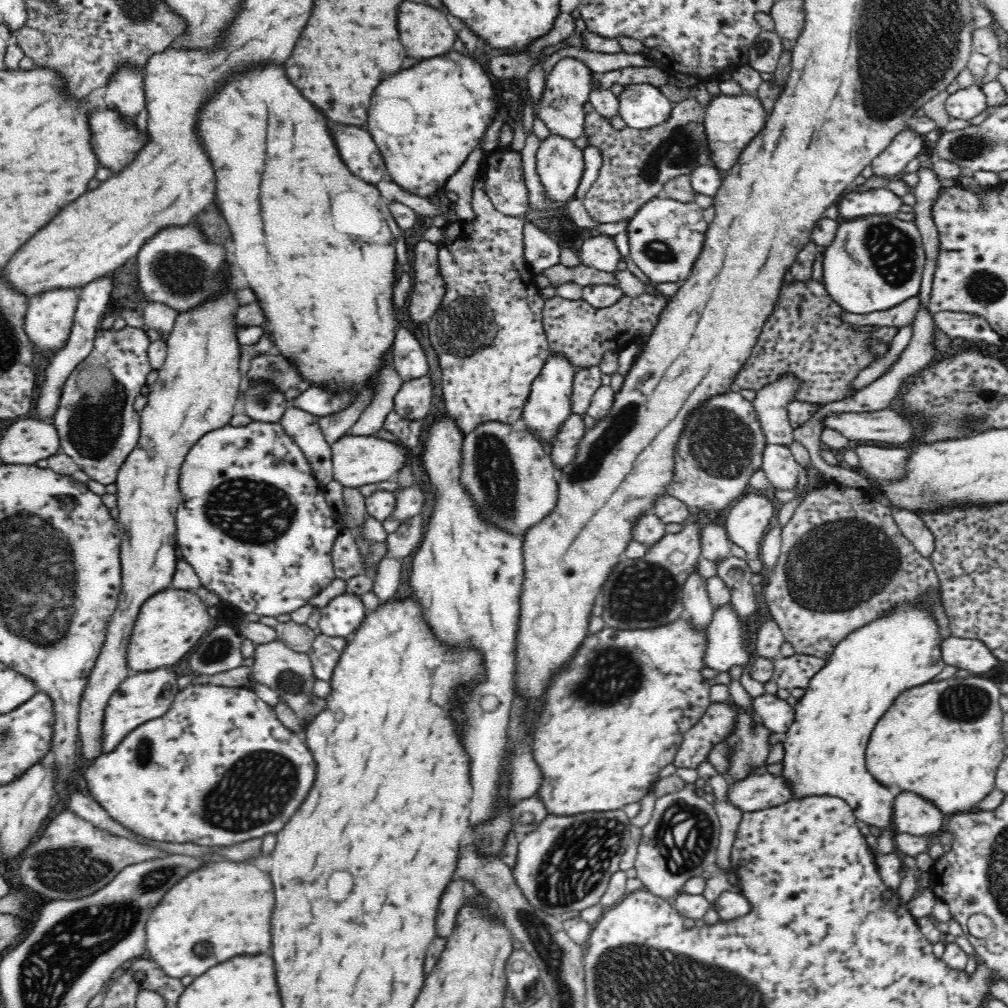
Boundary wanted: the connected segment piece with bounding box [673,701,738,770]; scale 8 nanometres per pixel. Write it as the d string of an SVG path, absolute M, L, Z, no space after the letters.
M711 701L710 706L706 709L698 724L695 724L684 733L682 744L679 746L676 758L674 758L674 766L676 768L690 768L690 770L700 768L700 764L708 762L710 752L718 744L724 744L730 736L734 736L736 726L738 726L736 720L738 720L738 709L734 705L730 705L728 701Z

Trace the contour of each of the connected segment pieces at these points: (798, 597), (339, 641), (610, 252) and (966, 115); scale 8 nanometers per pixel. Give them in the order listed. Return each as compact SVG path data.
M829 482L817 489L810 489L802 498L798 506L796 506L794 515L787 526L782 529L782 547L780 559L773 574L768 574L766 585L764 586L765 599L768 608L775 623L783 632L786 642L792 643L797 654L815 657L826 662L831 660L835 649L843 642L846 636L850 636L852 632L856 632L858 628L864 628L866 624L872 624L878 618L888 616L890 612L894 612L898 606L919 606L923 612L927 612L934 619L936 626L942 631L946 631L949 626L949 619L946 611L941 603L941 593L939 590L939 579L936 575L934 567L930 560L922 558L922 556L914 549L914 546L908 541L900 528L896 526L890 508L886 508L871 493L861 487L850 487L841 483Z
M323 634L313 640L311 650L307 653L313 673L318 680L329 682L334 667L344 648L346 648L347 638L332 638Z
M588 234L580 243L581 251L579 261L588 268L595 268L599 271L614 273L618 262L620 262L620 253L616 245L604 234Z
M971 85L951 94L946 103L950 116L961 120L972 120L983 115L989 107L986 96L979 85Z

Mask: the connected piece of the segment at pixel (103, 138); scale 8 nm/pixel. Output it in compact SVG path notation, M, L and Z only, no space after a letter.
M114 111L95 112L92 116L94 150L102 164L102 170L110 168L115 174L130 166L135 152L145 143L147 134L139 134L134 122L121 120Z

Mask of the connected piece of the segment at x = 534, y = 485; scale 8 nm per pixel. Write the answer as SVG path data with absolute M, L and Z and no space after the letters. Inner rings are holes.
M484 421L464 438L462 483L468 487L486 520L523 537L526 530L548 516L557 501L557 472L548 449L532 432L514 430L502 421Z

